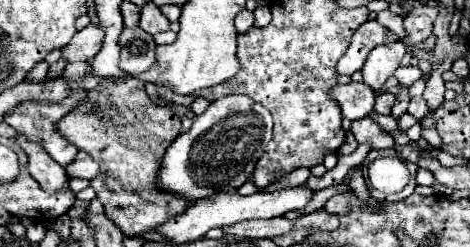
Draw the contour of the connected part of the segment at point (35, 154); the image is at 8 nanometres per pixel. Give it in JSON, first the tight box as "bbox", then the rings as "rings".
{"bbox":[17,134,71,194],"rings":[[[21,134],[17,136],[17,144],[27,152],[29,172],[45,192],[53,194],[53,192],[61,192],[61,190],[71,190],[65,168],[59,166],[47,152],[43,152],[41,146],[27,142]]]}

